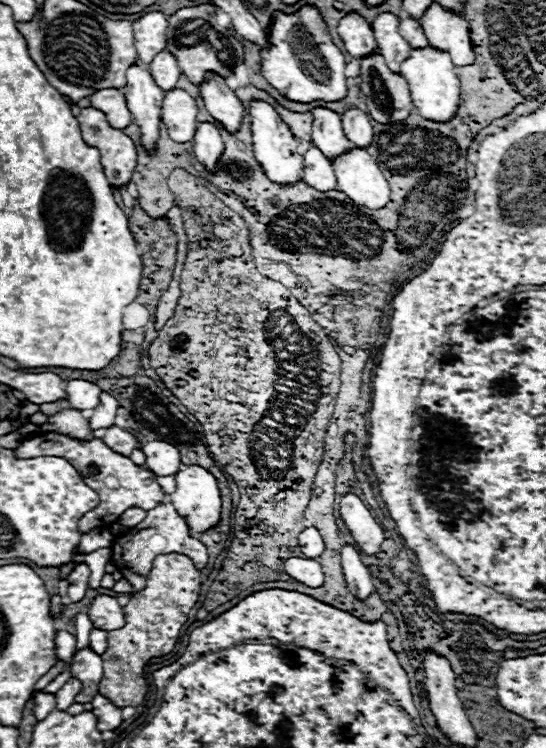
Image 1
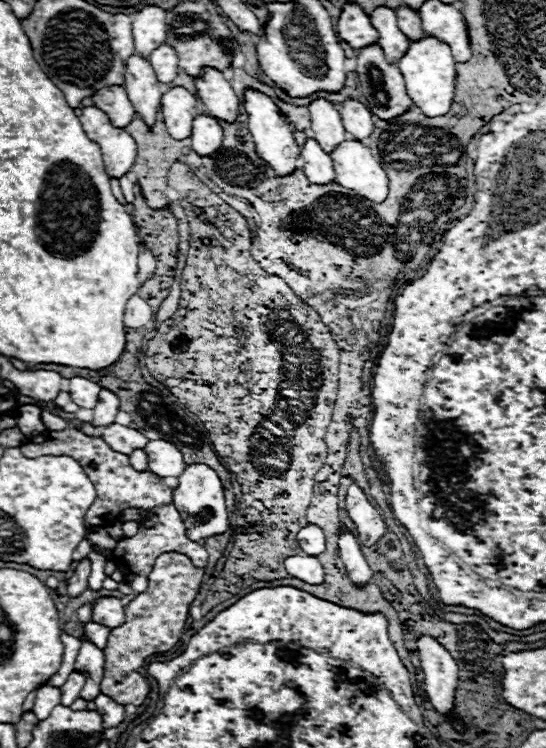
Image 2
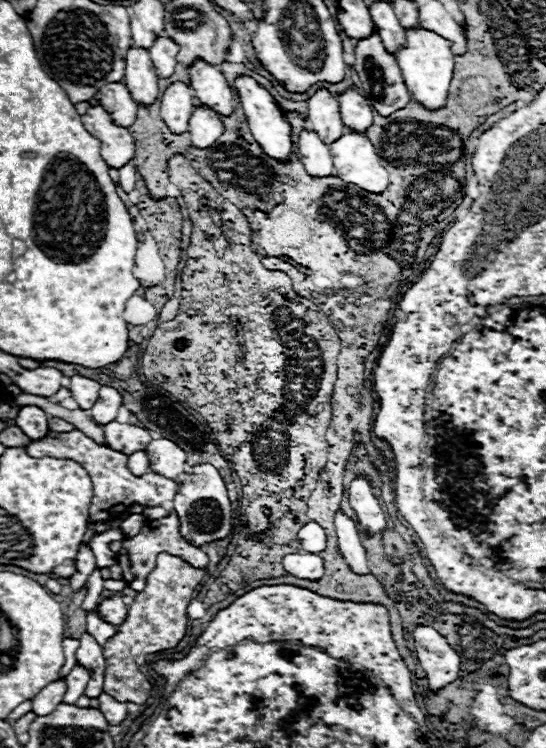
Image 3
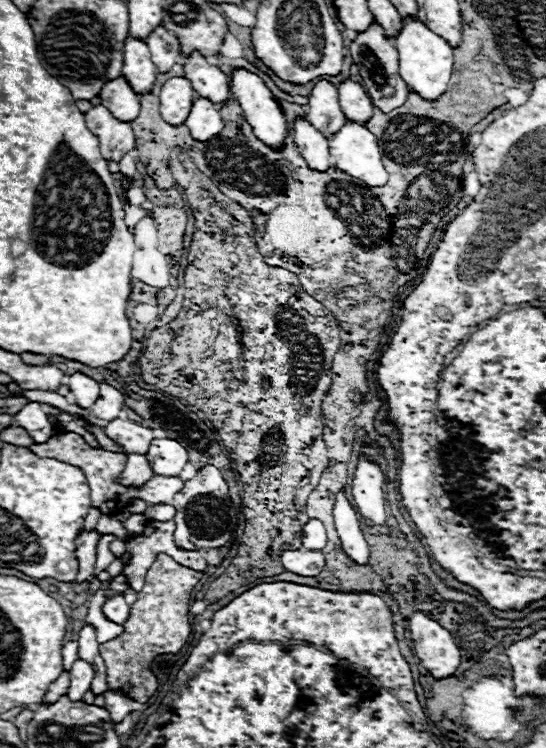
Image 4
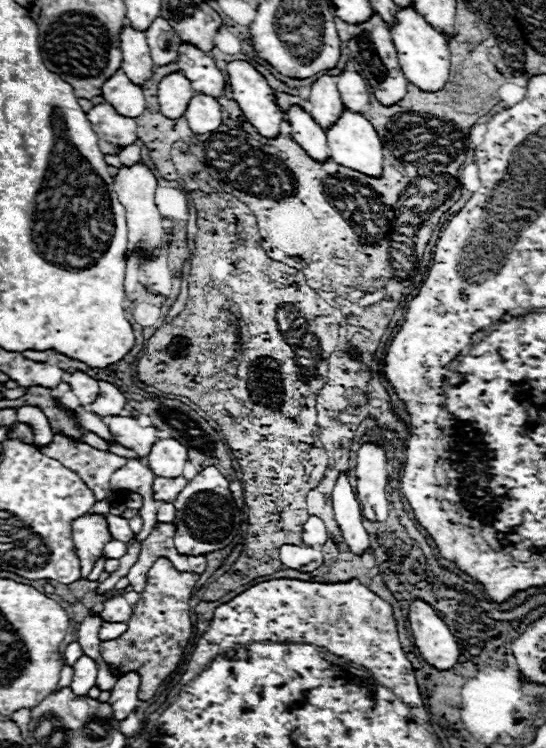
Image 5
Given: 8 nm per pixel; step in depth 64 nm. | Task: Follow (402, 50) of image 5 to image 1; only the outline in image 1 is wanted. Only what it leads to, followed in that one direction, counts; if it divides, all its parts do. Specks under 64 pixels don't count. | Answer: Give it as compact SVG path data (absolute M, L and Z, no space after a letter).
M426 46L426 48L412 48L410 56L400 64L400 74L410 86L410 96L414 102L414 108L420 116L434 120L434 122L448 122L458 108L458 94L460 94L460 82L454 72L454 64L448 52Z

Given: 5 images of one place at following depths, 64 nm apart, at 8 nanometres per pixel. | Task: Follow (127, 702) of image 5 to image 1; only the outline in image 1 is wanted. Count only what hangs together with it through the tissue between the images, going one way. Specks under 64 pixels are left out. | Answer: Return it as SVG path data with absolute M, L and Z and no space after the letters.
M96 694L92 700L92 712L96 712L98 718L98 728L104 730L114 730L122 724L122 708L110 704L110 700L106 700L104 696Z

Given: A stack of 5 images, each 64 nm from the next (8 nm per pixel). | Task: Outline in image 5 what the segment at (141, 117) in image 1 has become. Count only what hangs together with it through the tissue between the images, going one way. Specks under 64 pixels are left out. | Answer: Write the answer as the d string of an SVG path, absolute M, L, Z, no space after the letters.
M126 24L120 30L120 50L122 50L122 70L126 76L136 82L144 84L152 70L152 58L146 44L146 34Z

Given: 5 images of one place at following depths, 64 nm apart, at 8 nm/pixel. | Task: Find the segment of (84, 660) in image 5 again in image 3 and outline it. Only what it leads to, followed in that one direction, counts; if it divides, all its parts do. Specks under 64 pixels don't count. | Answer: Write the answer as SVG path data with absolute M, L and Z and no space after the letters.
M76 664L76 666L72 668L72 672L66 676L68 688L66 688L66 696L64 696L64 700L70 702L70 704L76 704L76 700L84 694L88 680L90 680L90 670L86 670L84 666Z

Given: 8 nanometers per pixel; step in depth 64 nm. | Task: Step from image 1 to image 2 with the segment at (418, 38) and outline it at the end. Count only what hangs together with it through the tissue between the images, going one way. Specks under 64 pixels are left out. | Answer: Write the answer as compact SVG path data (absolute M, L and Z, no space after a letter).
M400 6L396 8L396 16L398 16L398 26L400 30L410 38L410 40L418 40L420 36L424 36L424 30L422 30L422 22L420 22L420 16L416 10L408 8L408 6Z

